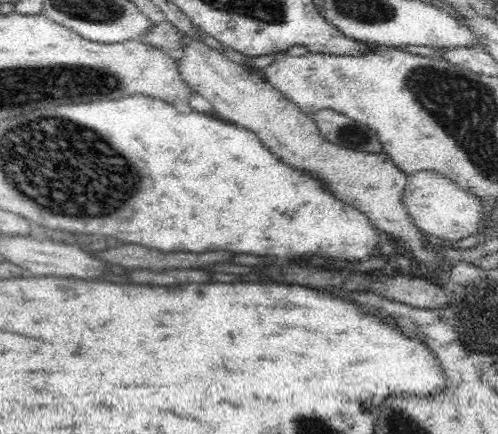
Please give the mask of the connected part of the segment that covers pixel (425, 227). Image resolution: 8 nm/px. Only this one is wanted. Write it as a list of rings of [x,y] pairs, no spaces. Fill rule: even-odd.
[[[422,171],[407,177],[403,201],[412,222],[430,239],[439,243],[455,244],[462,238],[476,234],[482,214],[482,203],[462,187],[432,171]]]

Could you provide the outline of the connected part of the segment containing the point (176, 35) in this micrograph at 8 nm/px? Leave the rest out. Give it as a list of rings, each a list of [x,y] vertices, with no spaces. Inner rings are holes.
[[[165,21],[158,24],[158,26],[146,28],[146,30],[138,36],[138,40],[142,43],[146,43],[149,48],[160,50],[167,56],[176,60],[183,56],[183,52],[181,52],[180,38],[182,38],[182,33],[172,24]]]

